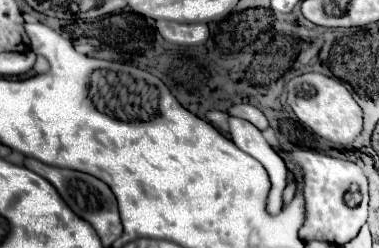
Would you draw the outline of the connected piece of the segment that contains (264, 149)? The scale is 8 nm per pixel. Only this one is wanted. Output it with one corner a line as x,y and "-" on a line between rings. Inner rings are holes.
231,118
229,126
231,126
231,140
235,142
235,146
247,152
249,156
253,156
255,160
259,160
267,170
271,178
267,210
271,214
279,214
283,208
283,190
287,184
287,166
283,158
267,144
261,130
257,130
251,122
241,118

